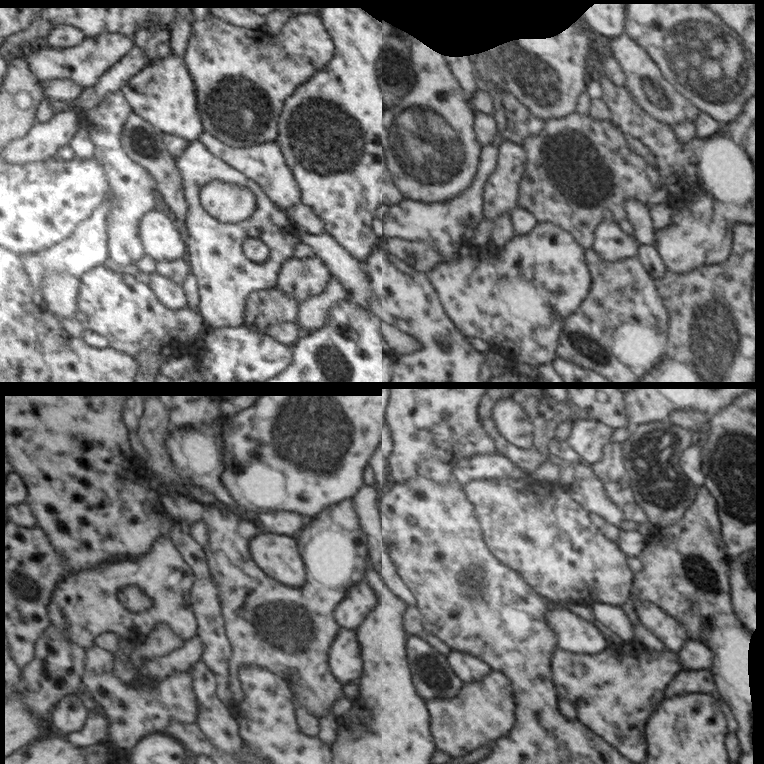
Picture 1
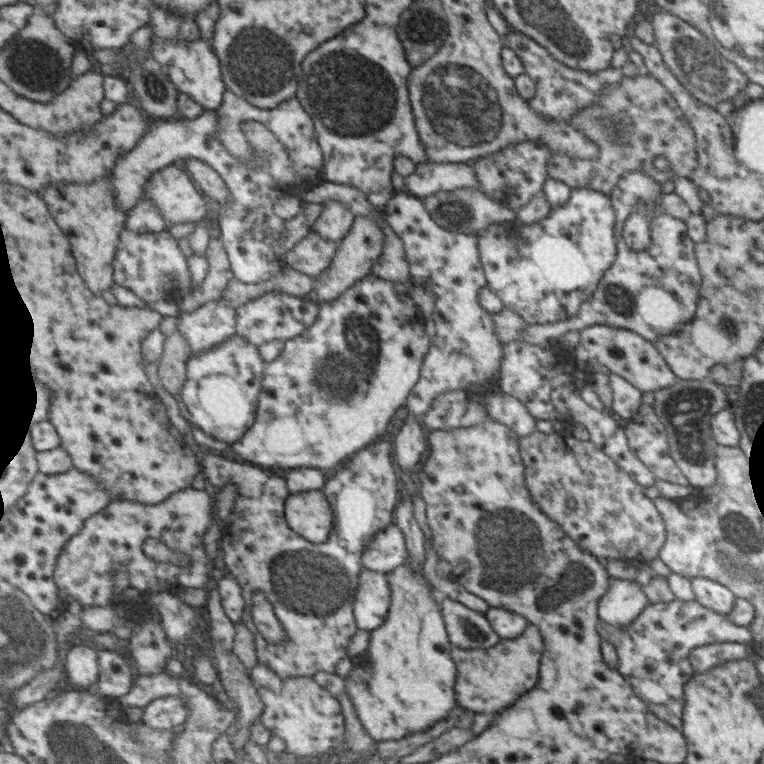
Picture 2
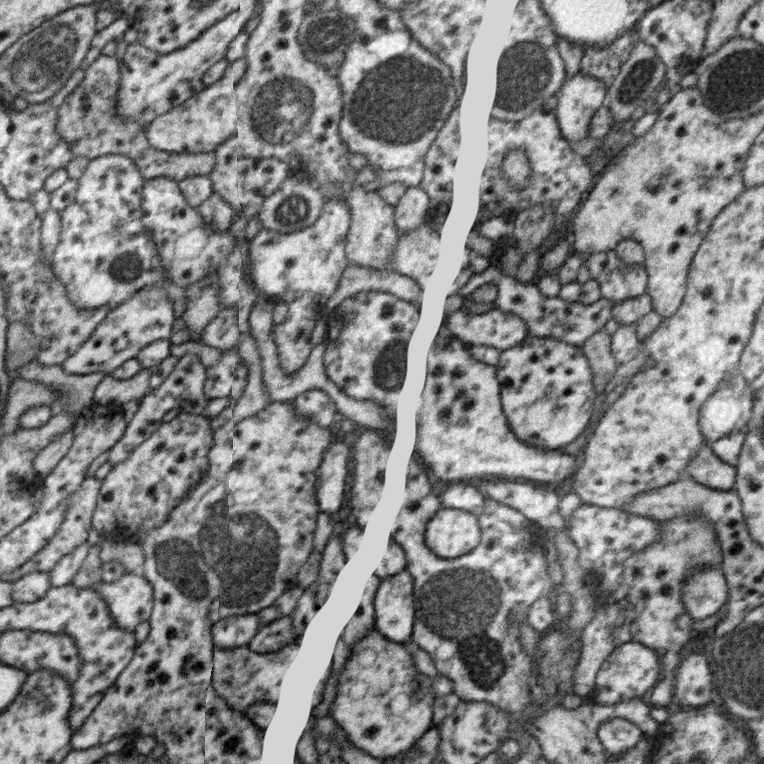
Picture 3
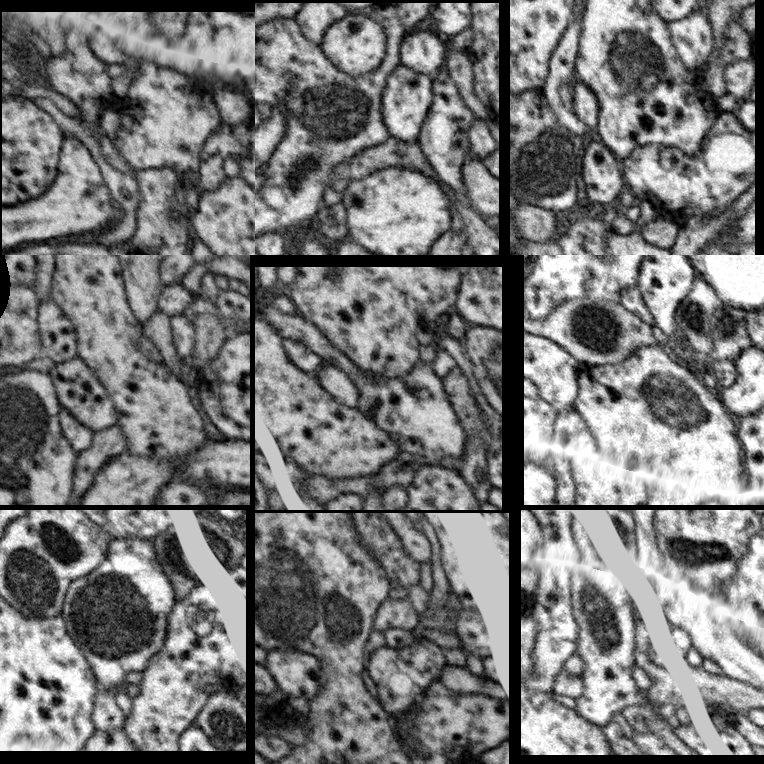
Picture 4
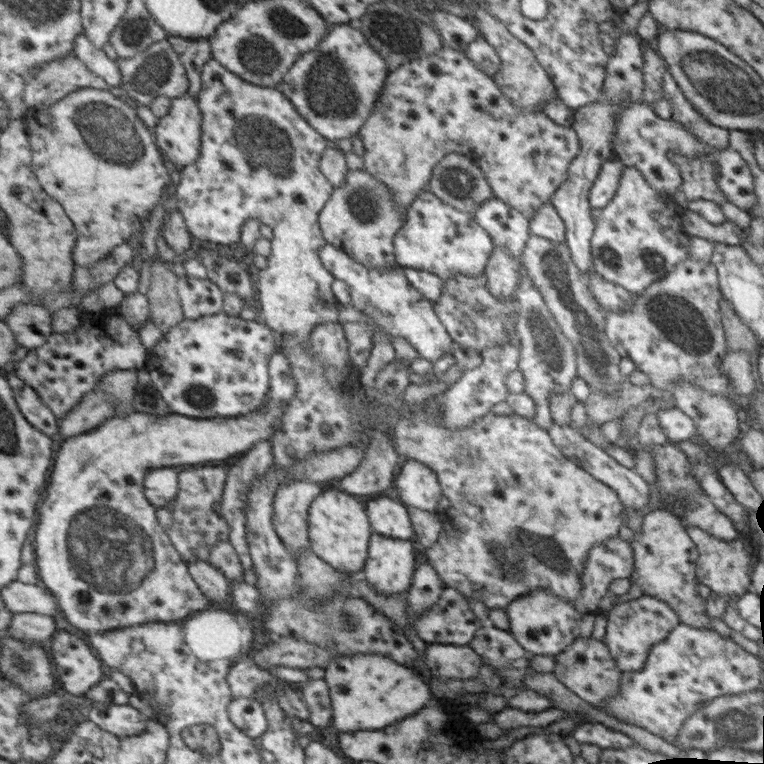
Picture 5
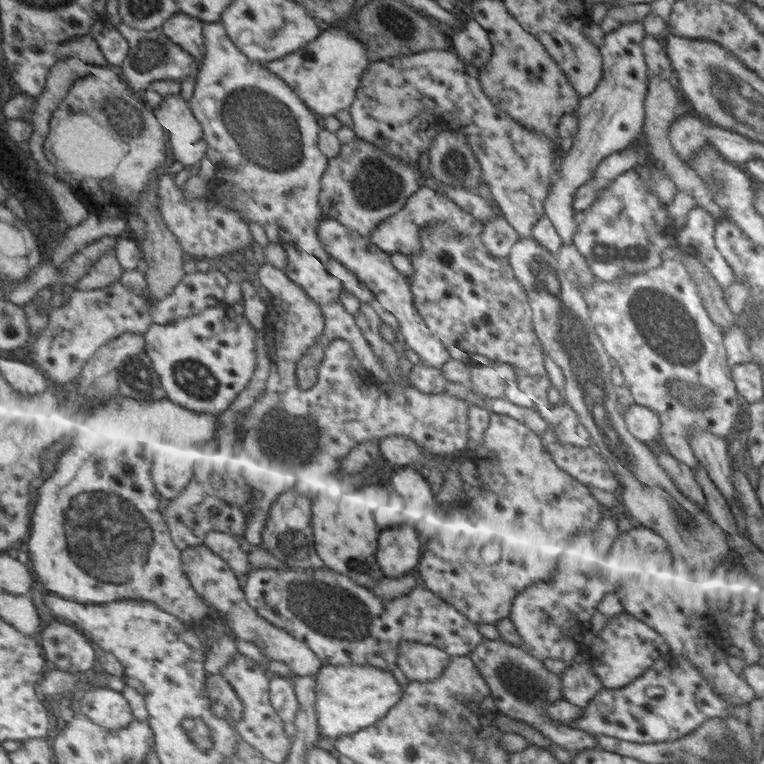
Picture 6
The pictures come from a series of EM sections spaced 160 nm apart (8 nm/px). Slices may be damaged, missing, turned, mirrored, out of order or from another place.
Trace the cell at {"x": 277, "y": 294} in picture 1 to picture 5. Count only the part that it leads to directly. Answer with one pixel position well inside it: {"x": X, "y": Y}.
{"x": 361, "y": 219}

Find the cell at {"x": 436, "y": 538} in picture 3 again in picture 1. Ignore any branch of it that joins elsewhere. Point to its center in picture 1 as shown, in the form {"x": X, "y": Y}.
{"x": 276, "y": 554}

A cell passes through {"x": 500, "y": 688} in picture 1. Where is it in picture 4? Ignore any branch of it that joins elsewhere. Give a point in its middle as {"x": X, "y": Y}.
{"x": 491, "y": 197}

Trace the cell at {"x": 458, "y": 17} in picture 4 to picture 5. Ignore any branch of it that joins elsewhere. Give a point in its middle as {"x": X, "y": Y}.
{"x": 417, "y": 486}

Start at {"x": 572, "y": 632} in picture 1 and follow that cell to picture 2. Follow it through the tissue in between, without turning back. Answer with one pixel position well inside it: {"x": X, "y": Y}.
{"x": 623, "y": 601}

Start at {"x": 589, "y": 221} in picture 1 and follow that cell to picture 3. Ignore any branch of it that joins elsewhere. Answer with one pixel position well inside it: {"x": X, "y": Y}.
{"x": 88, "y": 122}

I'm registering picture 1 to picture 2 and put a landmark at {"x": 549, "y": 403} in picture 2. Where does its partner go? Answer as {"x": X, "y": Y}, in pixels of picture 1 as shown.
{"x": 516, "y": 445}

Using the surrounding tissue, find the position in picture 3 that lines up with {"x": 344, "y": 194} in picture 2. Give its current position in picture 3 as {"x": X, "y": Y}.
{"x": 405, "y": 202}

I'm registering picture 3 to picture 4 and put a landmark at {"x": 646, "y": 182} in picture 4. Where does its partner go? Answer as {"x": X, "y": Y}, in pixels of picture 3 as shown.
{"x": 643, "y": 683}

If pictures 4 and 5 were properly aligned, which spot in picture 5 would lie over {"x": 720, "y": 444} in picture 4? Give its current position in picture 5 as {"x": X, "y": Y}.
{"x": 157, "y": 177}

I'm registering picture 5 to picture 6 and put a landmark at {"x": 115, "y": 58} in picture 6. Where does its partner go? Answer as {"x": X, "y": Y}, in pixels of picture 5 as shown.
{"x": 113, "y": 85}

